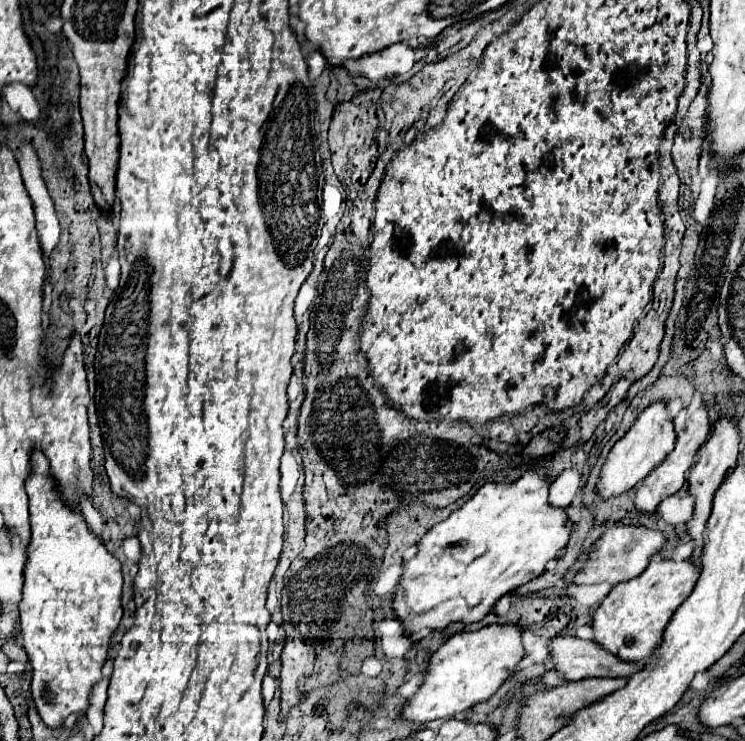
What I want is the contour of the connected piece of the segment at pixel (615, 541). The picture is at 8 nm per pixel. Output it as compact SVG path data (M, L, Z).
M626 525L610 527L594 543L592 551L588 553L588 557L584 561L584 567L574 575L572 583L574 585L594 585L594 583L606 581L610 585L616 585L616 583L622 583L622 581L630 581L646 569L650 557L654 553L658 553L662 545L664 545L664 535L660 531L646 529L646 527L634 527L634 525L630 525L630 527L626 527Z

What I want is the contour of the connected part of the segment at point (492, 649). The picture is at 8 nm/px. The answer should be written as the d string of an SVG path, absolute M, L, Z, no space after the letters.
M488 625L474 633L458 633L450 637L432 653L424 683L402 707L400 719L420 725L436 719L454 719L468 707L492 697L524 657L520 635L522 629L516 625Z

